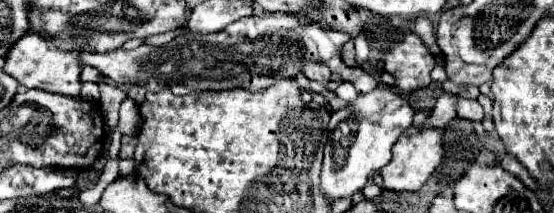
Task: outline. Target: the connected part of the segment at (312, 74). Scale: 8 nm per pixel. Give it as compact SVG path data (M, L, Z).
M315 62L303 64L303 70L301 70L301 72L303 72L309 80L315 80L315 82L319 82L319 84L323 84L323 86L327 86L329 76L331 76L331 70L329 70L327 66L315 64Z

